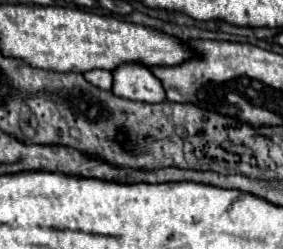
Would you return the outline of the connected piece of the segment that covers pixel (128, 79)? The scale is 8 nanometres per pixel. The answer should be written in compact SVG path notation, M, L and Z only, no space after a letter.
M122 65L120 69L116 69L112 93L144 103L160 103L166 99L162 81L142 65Z

